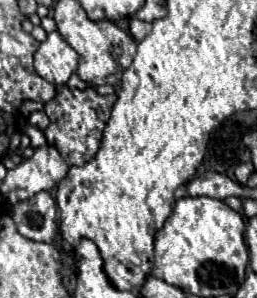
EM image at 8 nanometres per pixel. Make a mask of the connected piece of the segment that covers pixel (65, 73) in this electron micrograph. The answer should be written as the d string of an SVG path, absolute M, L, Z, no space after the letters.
M58 32L48 34L48 38L34 52L36 74L54 86L66 84L70 74L76 72L76 64L78 64L78 54Z

